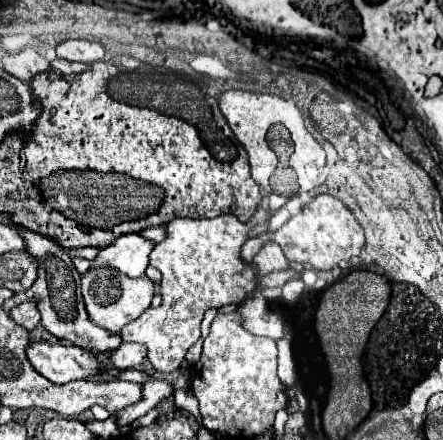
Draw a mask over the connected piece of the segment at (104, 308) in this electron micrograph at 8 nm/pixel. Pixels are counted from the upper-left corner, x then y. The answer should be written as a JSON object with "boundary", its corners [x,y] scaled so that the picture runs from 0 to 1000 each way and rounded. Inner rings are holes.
{"boundary":[[[203,611],[185,630],[185,675],[199,707],[199,720],[221,743],[239,748],[244,757],[271,757],[280,739],[316,720],[348,675],[348,643],[325,625],[312,634],[271,630],[271,620],[253,620],[253,611]]]}

